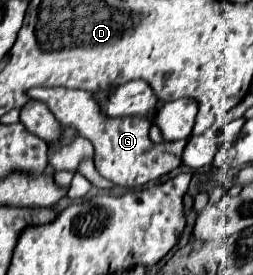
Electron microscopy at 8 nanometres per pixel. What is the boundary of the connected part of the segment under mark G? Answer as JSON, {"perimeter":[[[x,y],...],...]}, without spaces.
{"perimeter":[[[47,87],[47,89],[31,89],[29,97],[35,101],[45,103],[51,113],[57,117],[57,121],[63,127],[73,127],[81,137],[87,137],[93,143],[95,149],[95,169],[101,177],[113,181],[121,187],[139,187],[149,181],[161,179],[163,175],[169,175],[181,165],[181,155],[187,145],[187,139],[181,141],[163,141],[159,145],[153,145],[149,141],[148,131],[151,127],[151,119],[143,115],[131,115],[131,117],[115,117],[107,119],[97,111],[97,103],[93,95],[87,91],[73,91],[63,87]]]}

